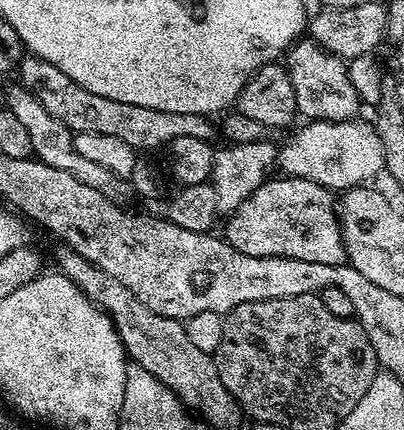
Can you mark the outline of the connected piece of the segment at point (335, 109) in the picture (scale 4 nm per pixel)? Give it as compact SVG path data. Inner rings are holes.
M305 37L293 44L286 52L285 68L293 85L297 112L304 120L338 123L360 116L363 104L350 81L346 62L321 49L312 38Z

